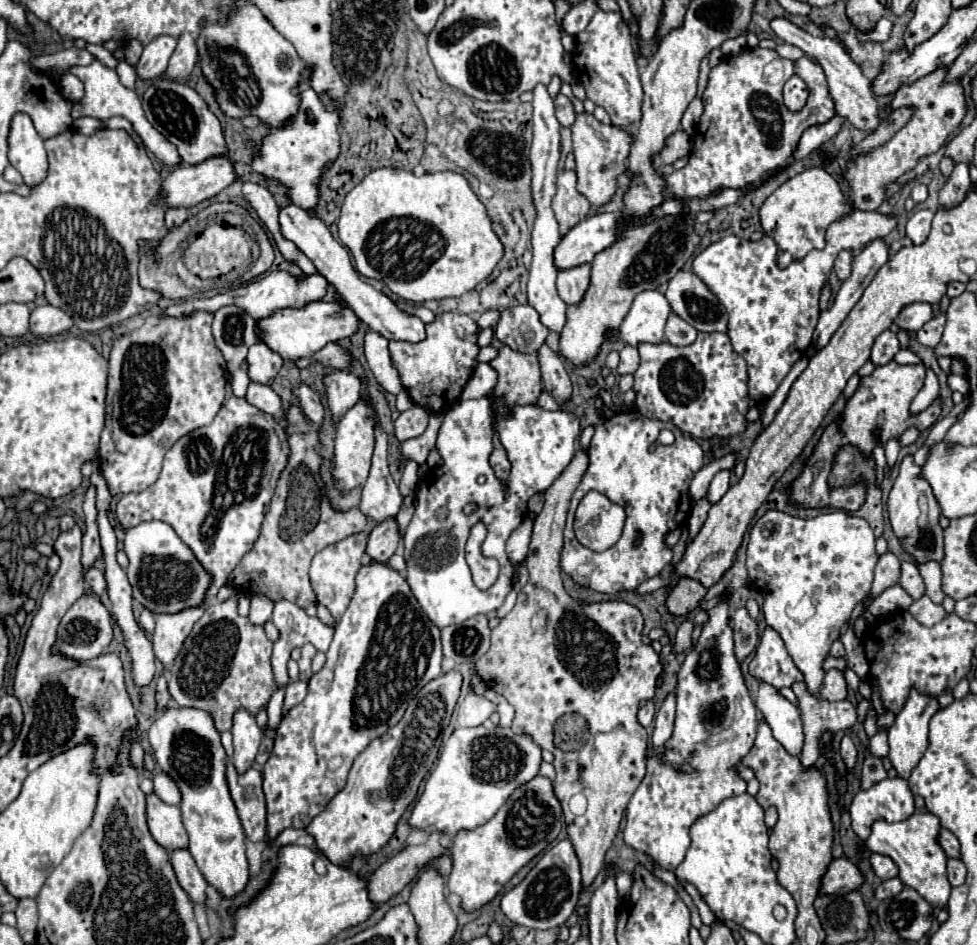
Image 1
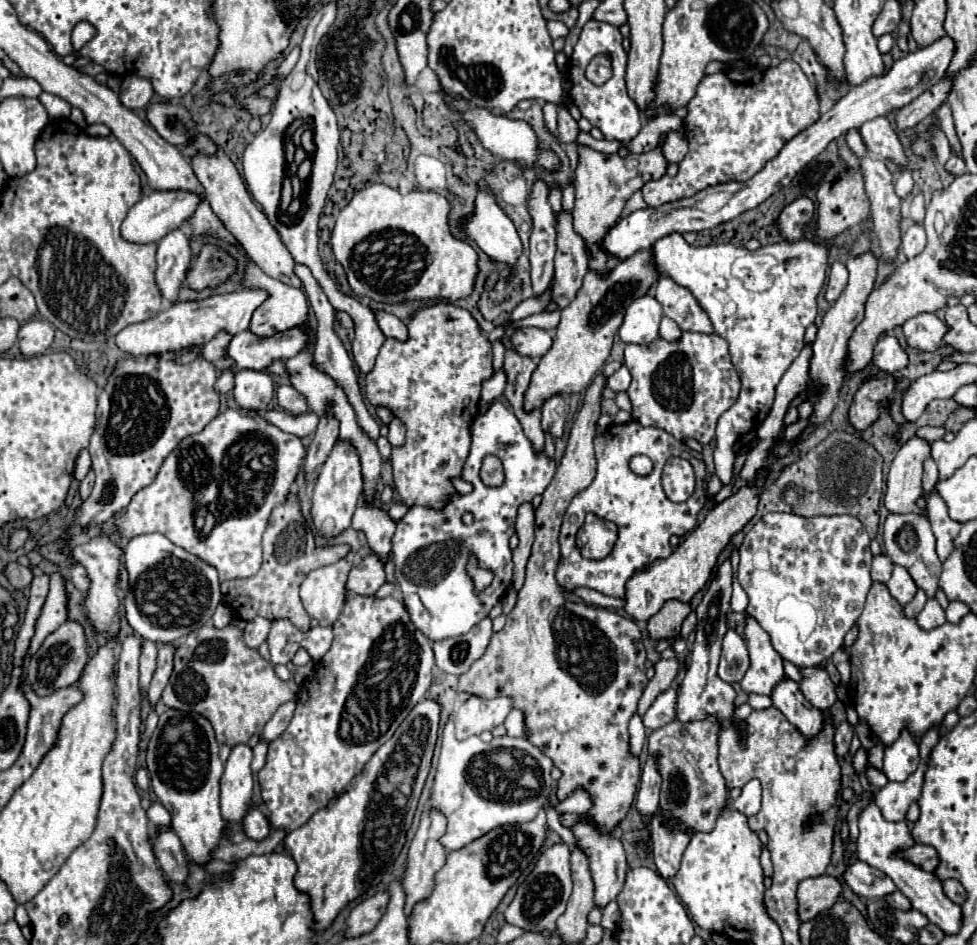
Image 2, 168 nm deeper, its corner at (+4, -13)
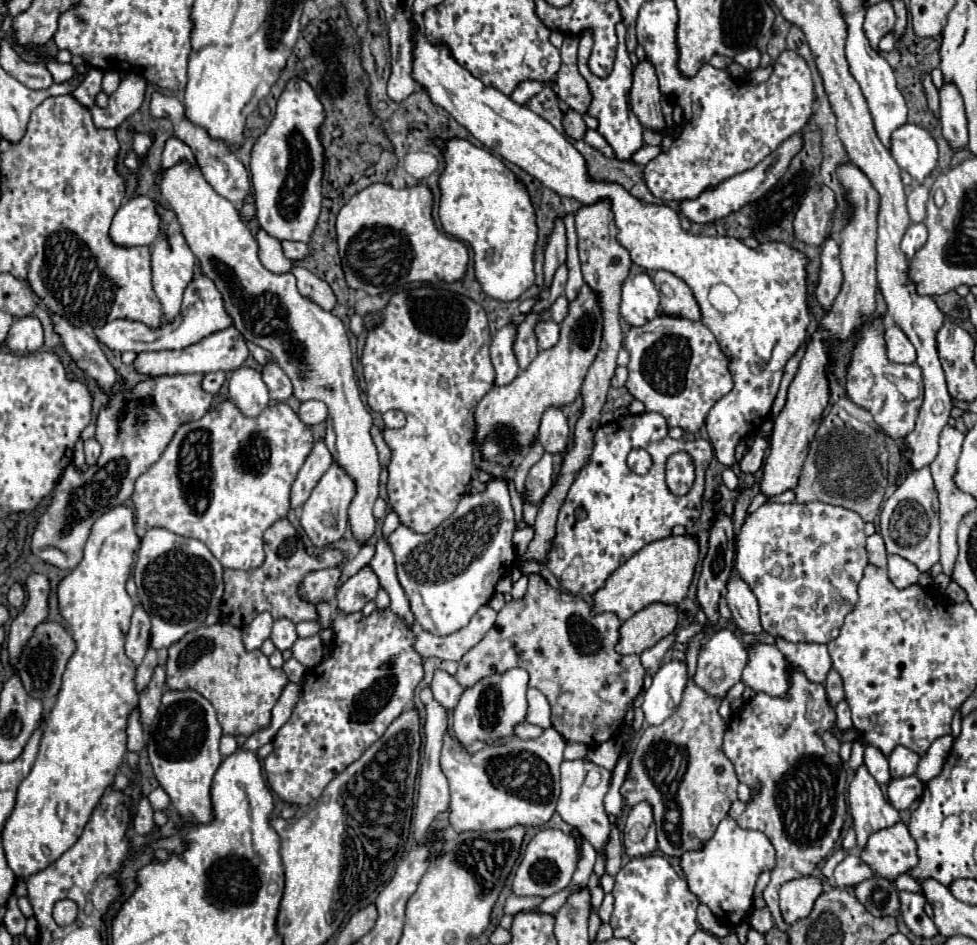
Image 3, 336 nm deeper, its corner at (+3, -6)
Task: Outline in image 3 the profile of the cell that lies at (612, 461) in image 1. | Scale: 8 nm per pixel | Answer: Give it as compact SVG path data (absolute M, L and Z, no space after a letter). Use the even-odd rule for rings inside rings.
M642 413L640 417L638 415L624 415L624 417L620 417L608 425L598 427L598 431L594 435L592 455L588 457L588 463L584 465L584 469L578 471L562 507L560 507L556 537L554 537L554 543L552 543L552 549L548 553L548 561L546 561L548 569L554 573L554 577L562 579L562 571L566 567L574 567L578 571L578 577L574 581L560 581L562 587L566 591L578 595L578 597L592 595L596 589L600 589L604 585L606 577L614 569L618 569L622 563L626 563L644 545L658 541L658 539L664 539L664 537L670 537L672 527L676 527L676 525L684 525L686 529L690 529L700 517L700 503L702 503L702 491L704 491L704 471L706 471L710 459L712 459L712 447L708 441L704 441L704 439L696 439L696 441L670 439L666 419L658 413ZM636 447L650 451L652 467L646 475L636 475L626 465L628 453ZM680 451L684 451L692 457L694 467L696 467L696 481L698 481L698 485L692 485L692 489L684 495L684 499L670 493L670 489L666 487L666 481L664 481L668 457L674 453L680 453Z

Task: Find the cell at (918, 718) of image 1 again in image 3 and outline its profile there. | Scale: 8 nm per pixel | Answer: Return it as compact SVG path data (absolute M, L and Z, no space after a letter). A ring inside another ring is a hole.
M896 747L892 751L892 755L888 757L892 779L914 775L916 773L916 767L918 767L918 761L920 761L920 757L914 751L910 751L906 747Z

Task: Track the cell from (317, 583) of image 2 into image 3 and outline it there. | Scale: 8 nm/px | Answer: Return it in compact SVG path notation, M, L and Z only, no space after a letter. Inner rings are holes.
M332 567L332 569L322 569L322 571L312 571L304 577L300 595L308 599L310 603L318 601L332 601L336 591L338 591L338 579L340 579L340 569L342 567Z

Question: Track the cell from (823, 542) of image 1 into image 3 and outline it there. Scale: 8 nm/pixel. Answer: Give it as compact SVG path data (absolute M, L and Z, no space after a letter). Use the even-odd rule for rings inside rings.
M764 503L754 513L746 515L736 541L736 571L754 591L760 603L760 623L772 637L786 641L830 643L838 637L838 629L846 613L854 609L858 601L856 587L868 565L864 521L858 513L826 505L826 503Z

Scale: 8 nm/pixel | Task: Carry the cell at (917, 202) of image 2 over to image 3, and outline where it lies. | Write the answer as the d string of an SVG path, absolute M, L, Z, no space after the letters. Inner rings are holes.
M916 185L908 195L908 213L914 223L922 223L926 219L926 201L930 197L930 189L926 185Z

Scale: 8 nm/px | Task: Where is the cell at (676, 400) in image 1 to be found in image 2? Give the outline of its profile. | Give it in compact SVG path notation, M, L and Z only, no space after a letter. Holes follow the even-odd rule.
M683 332L677 342L659 338L649 346L629 344L625 348L625 366L633 376L627 390L633 418L641 426L665 430L679 442L695 438L701 444L709 444L719 416L735 404L741 388L727 342L717 334Z

